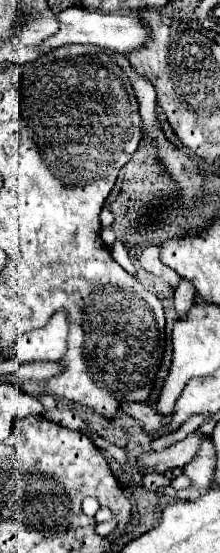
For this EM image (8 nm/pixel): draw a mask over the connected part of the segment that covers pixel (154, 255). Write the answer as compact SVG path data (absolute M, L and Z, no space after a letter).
M150 246L150 248L146 248L146 250L142 252L142 256L140 256L140 266L142 266L144 270L152 272L154 276L162 278L164 282L168 282L172 288L176 288L178 282L180 282L180 276L178 276L172 268L164 266L164 264L160 262L160 248L158 248L158 246Z

